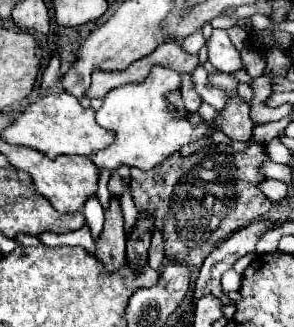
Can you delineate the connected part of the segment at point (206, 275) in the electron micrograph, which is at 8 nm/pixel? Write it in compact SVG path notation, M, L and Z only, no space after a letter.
M270 220L252 222L246 228L238 230L238 234L224 240L218 248L214 248L214 252L210 252L210 256L204 260L204 264L200 268L200 276L198 276L196 286L194 286L196 296L198 294L200 296L224 294L222 284L220 284L222 274L226 270L230 270L238 258L246 256L248 252L254 252L256 242L268 230L268 226L272 226Z

